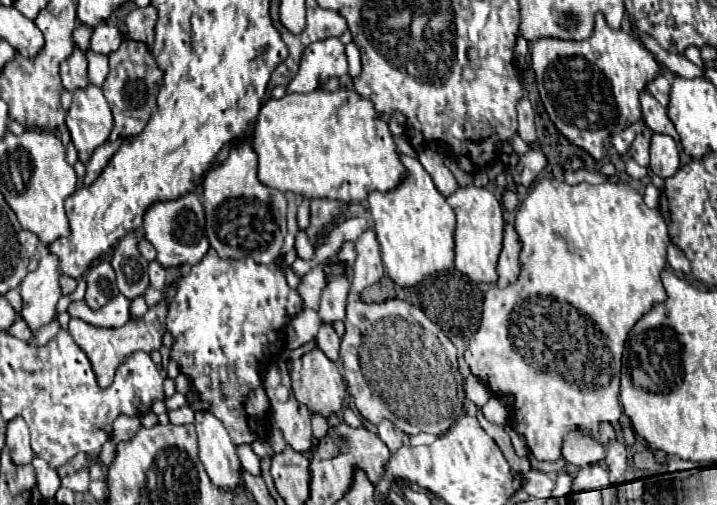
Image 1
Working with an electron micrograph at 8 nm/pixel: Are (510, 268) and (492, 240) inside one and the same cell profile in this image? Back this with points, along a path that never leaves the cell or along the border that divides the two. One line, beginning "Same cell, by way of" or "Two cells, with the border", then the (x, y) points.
Two cells, with the border (496, 284), (498, 281), (498, 260), (500, 254), (502, 253), (505, 223), (507, 220)

